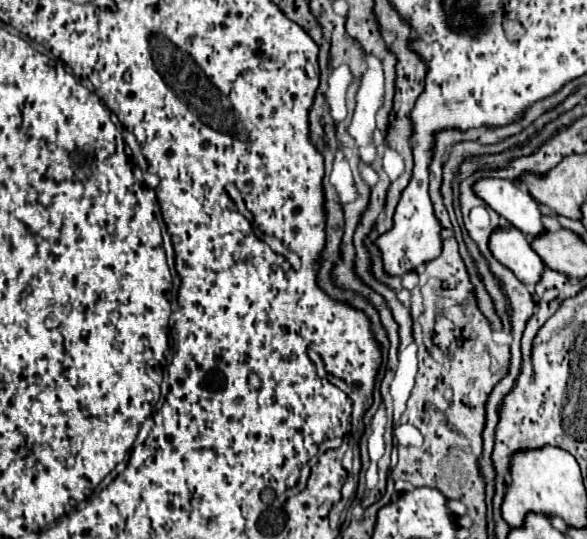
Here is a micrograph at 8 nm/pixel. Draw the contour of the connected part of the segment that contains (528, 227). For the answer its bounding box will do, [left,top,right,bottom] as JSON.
[474,178,546,238]

